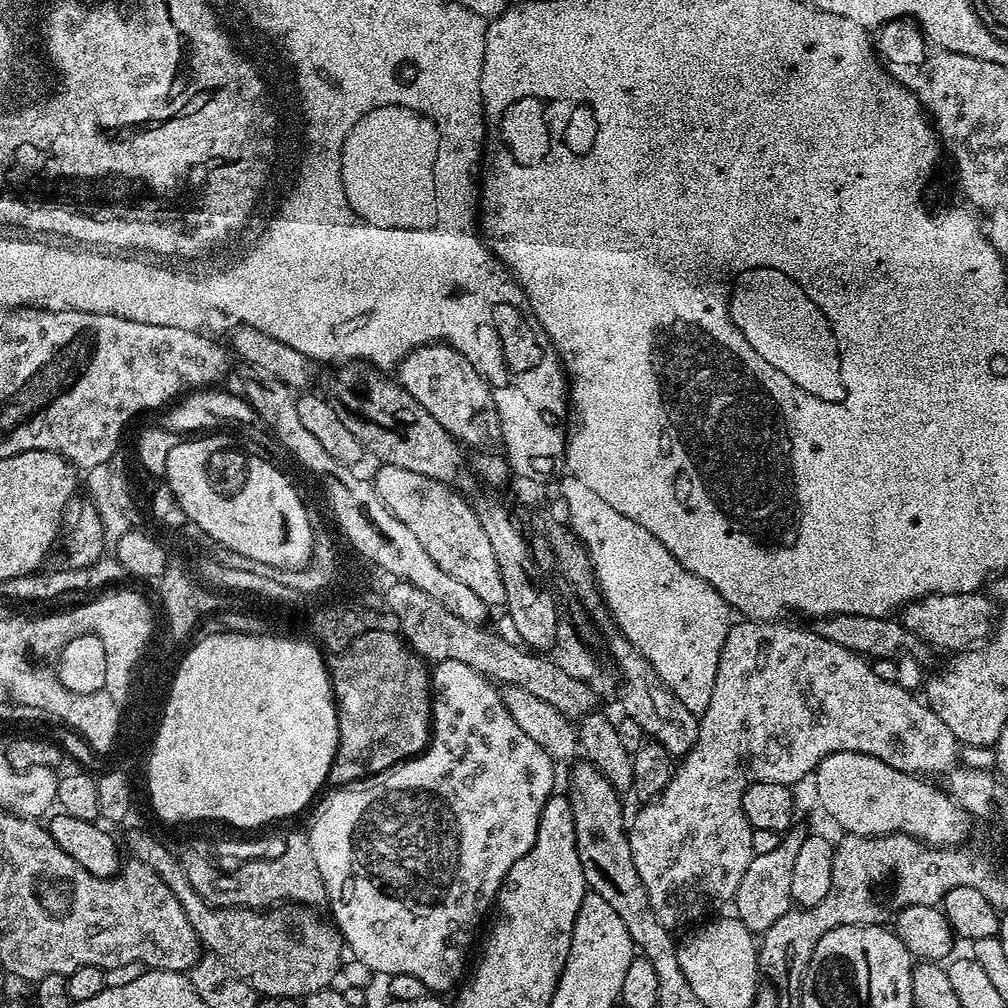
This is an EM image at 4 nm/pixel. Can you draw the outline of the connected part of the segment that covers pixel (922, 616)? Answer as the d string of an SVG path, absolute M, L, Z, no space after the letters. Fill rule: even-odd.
M983 591L959 592L958 594L938 594L912 600L902 609L902 623L906 631L912 633L917 641L925 640L936 648L949 648L955 654L979 645L994 631L998 619L998 608L991 595Z

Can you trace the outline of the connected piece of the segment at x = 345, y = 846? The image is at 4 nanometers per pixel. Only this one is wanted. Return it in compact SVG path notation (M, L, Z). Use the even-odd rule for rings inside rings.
M450 659L437 663L430 674L434 723L430 728L428 747L420 755L413 756L411 760L403 760L393 768L382 770L364 780L333 787L332 793L315 805L317 808L312 816L312 829L307 829L306 832L310 850L314 850L314 859L318 862L318 874L322 874L322 882L328 895L327 903L332 904L331 919L340 929L347 951L351 955L353 952L370 971L385 972L385 977L414 974L414 978L422 978L432 994L445 994L452 987L453 991L461 983L469 967L468 951L472 948L476 927L484 915L489 915L506 874L510 874L510 866L514 866L514 862L518 862L518 858L522 858L522 854L526 854L526 850L534 846L542 806L546 806L546 802L554 794L555 788L552 787L556 784L556 772L552 769L555 768L554 762L548 757L546 750L542 750L542 746L534 742L534 738L526 738L526 734L522 734L518 722L507 718L488 720L488 686L489 679L464 662Z

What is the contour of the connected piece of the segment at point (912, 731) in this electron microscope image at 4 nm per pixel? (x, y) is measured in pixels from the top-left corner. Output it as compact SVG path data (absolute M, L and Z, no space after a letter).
M747 618L741 619L739 622L733 623L730 634L726 634L726 642L722 646L722 654L718 658L718 678L714 678L714 694L710 694L710 706L706 706L706 710L699 717L700 729L698 730L698 738L694 742L692 749L687 752L684 757L675 765L670 782L666 782L666 790L662 790L662 794L656 797L655 800L647 801L636 812L636 817L631 817L630 823L627 825L628 841L630 842L630 854L634 858L634 870L638 870L638 878L642 878L642 886L646 886L646 894L650 898L650 910L654 910L654 918L658 918L658 922L662 922L662 926L669 930L677 930L683 924L686 926L695 925L697 922L703 921L709 914L715 910L719 904L724 904L733 899L738 890L739 882L742 880L743 874L746 873L747 866L753 857L751 848L751 836L753 828L746 822L746 814L742 814L742 794L754 782L778 782L779 784L786 784L789 786L796 786L799 780L804 780L815 773L816 768L826 759L830 754L838 754L839 752L861 752L862 754L870 754L874 758L878 758L882 762L886 762L890 766L894 766L894 770L902 770L903 772L913 773L921 778L932 778L935 772L939 774L947 774L957 767L958 761L961 759L962 745L960 741L954 738L954 734L950 732L950 726L946 726L946 722L942 722L942 718L938 718L938 714L934 714L934 710L928 707L927 703L919 695L913 694L911 691L903 689L902 686L896 684L891 680L883 680L878 678L878 674L874 674L871 663L865 657L860 656L857 652L846 650L846 646L838 646L838 642L830 642L830 638L822 638L822 634L818 634L811 627L795 628L792 624L784 624L788 622L781 622L780 620L750 620Z

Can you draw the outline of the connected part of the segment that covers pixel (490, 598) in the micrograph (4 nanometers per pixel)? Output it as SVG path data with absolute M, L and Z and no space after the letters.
M380 464L377 469L374 483L382 502L386 502L390 511L410 526L410 531L418 542L422 542L426 554L430 554L430 558L434 558L446 574L454 574L458 582L470 586L482 602L489 606L503 605L506 586L502 586L502 574L494 558L494 549L486 538L486 530L482 530L482 522L478 522L475 507L452 492L456 490L449 485L414 474L414 470L402 470L389 464Z

